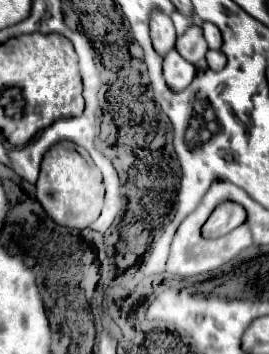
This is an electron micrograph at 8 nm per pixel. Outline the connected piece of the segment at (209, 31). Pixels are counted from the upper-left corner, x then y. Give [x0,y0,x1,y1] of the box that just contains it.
[201,22,221,50]

